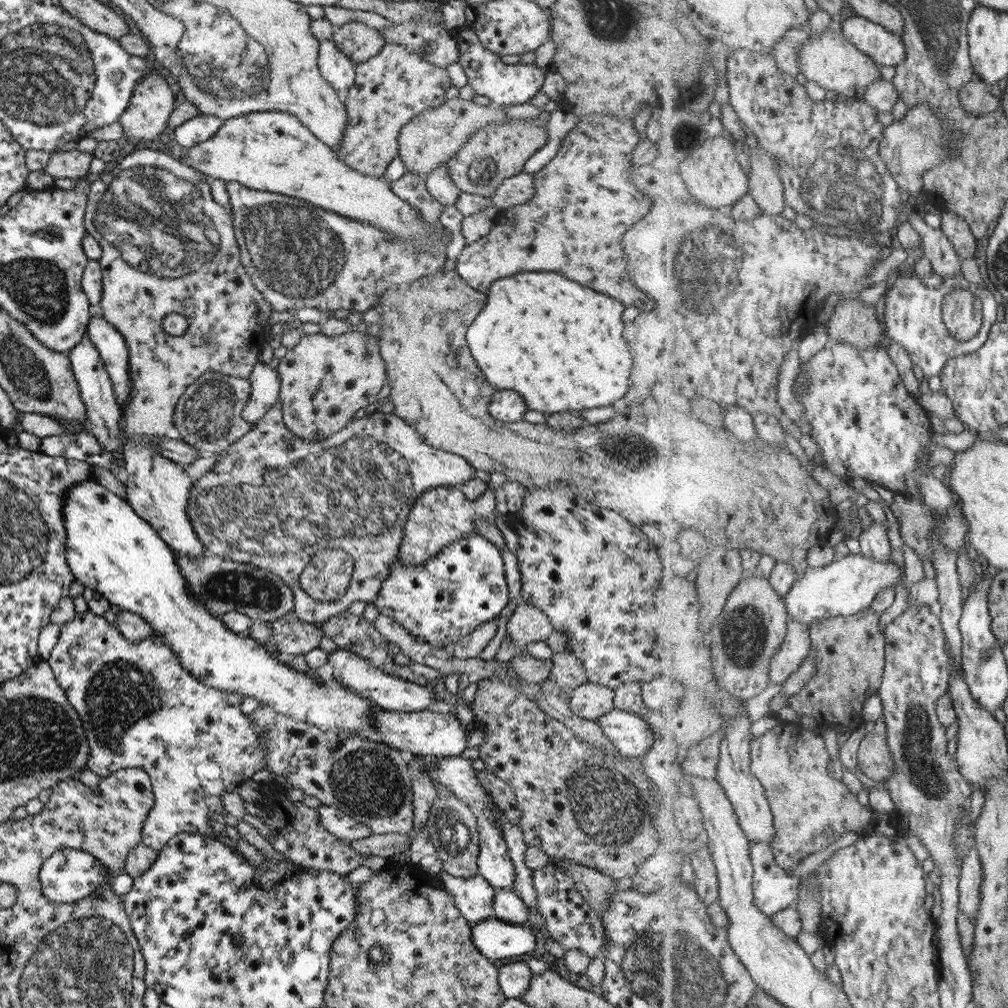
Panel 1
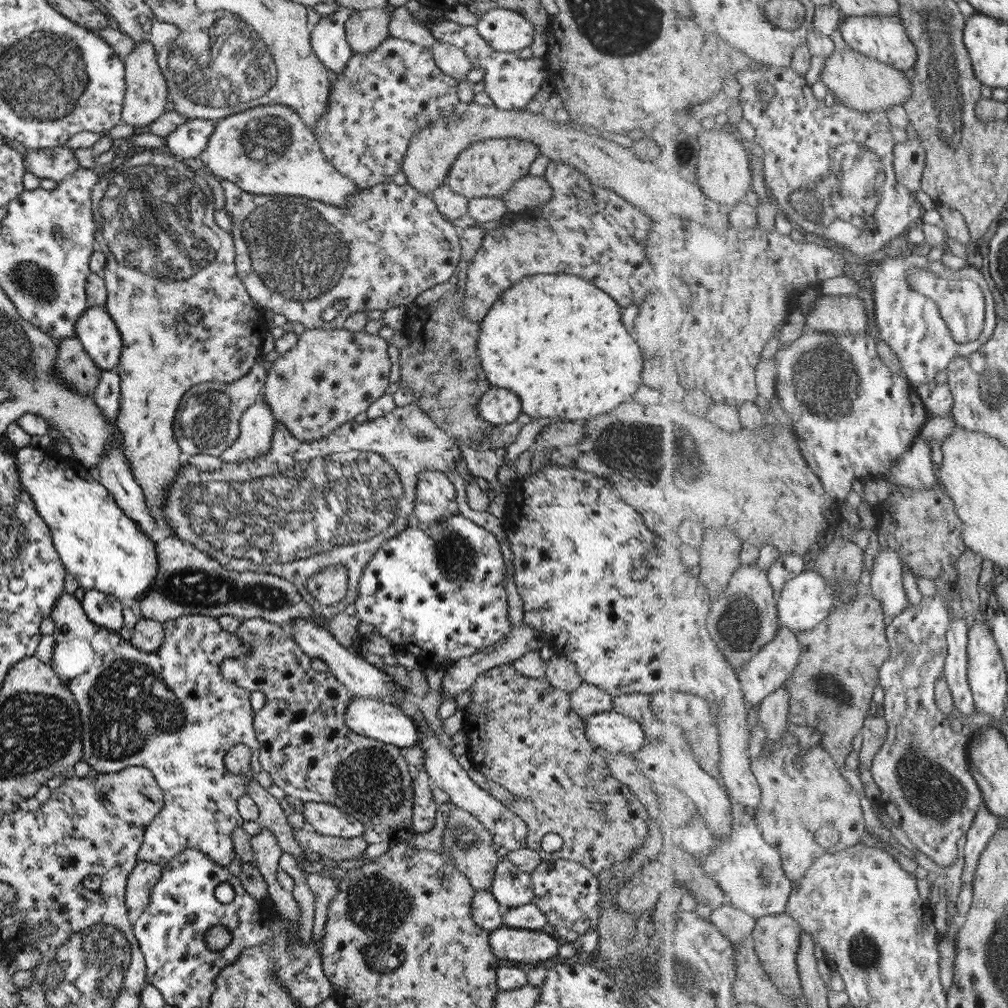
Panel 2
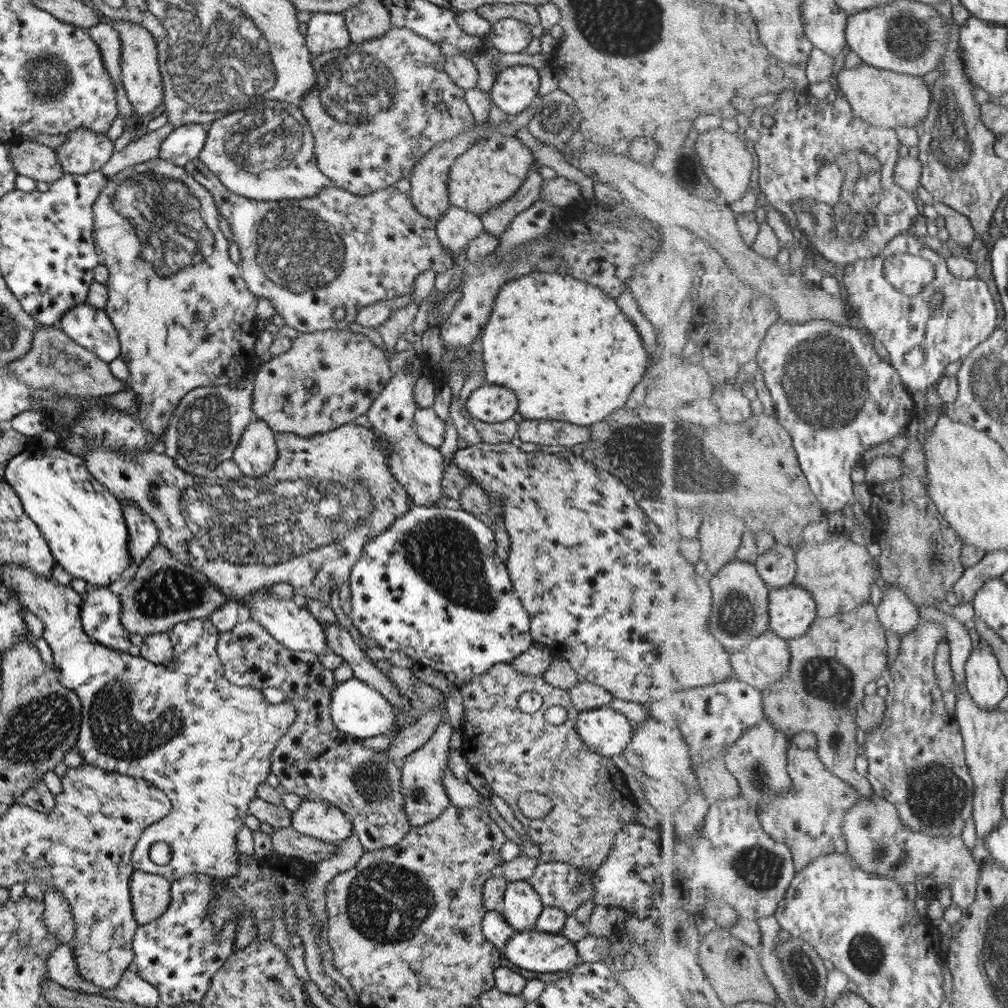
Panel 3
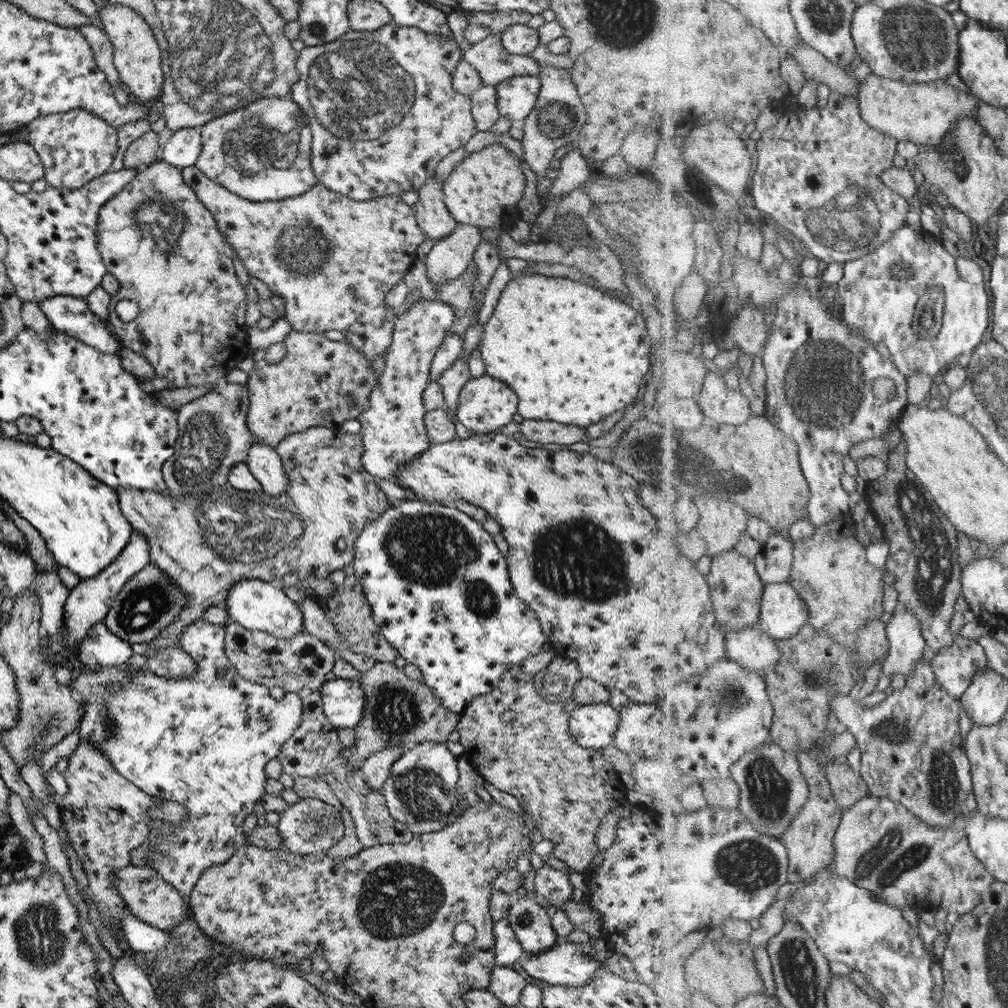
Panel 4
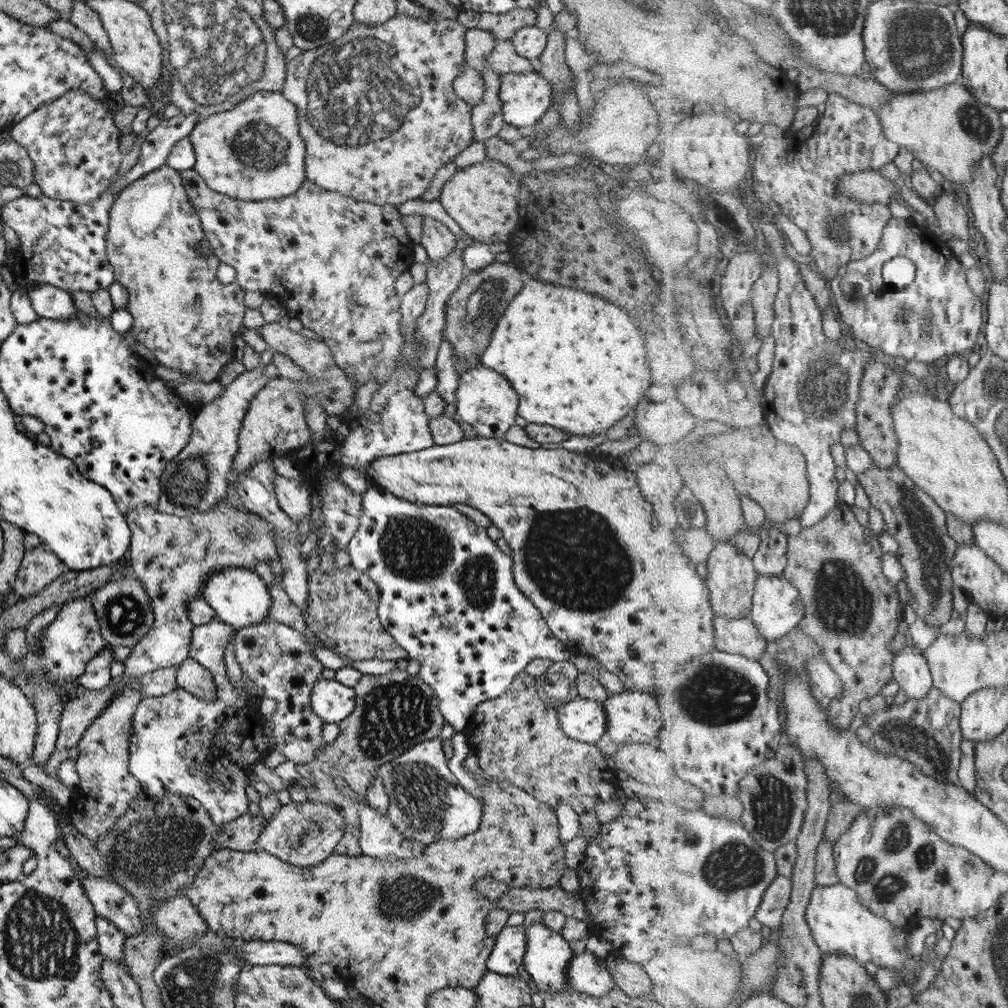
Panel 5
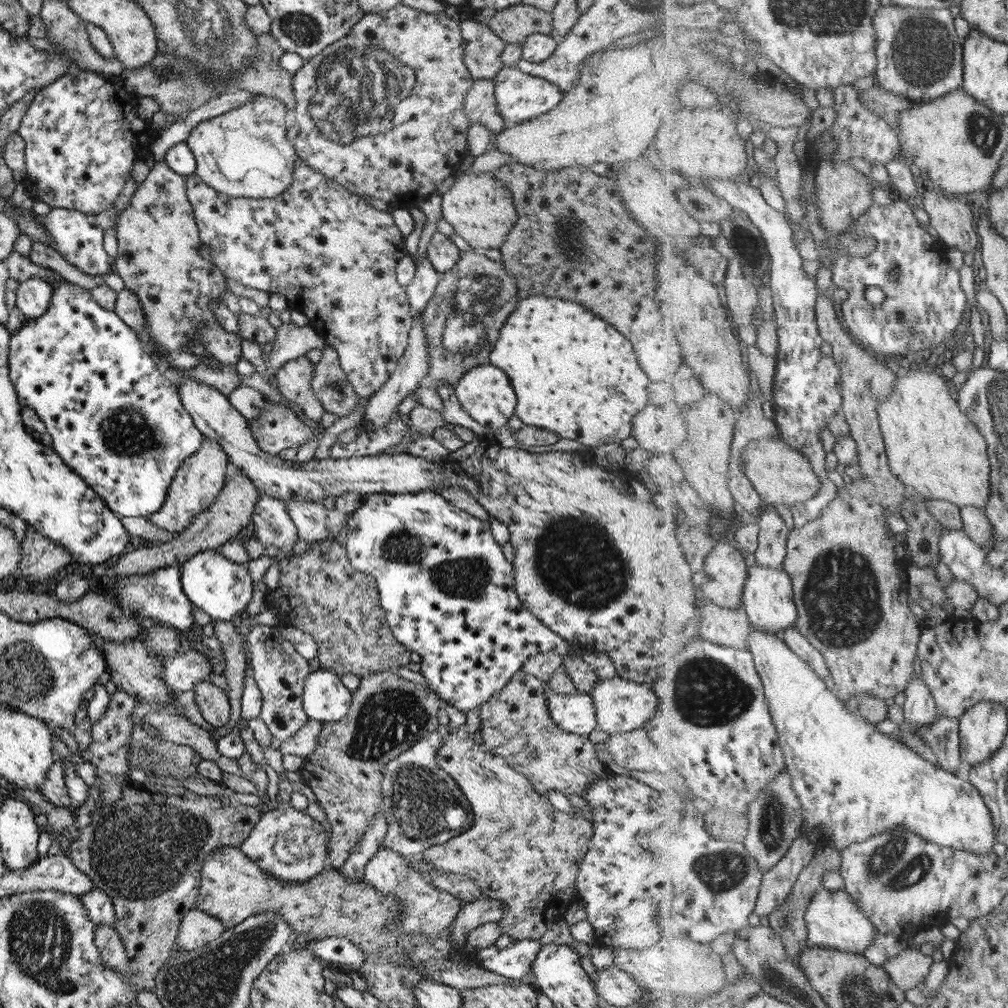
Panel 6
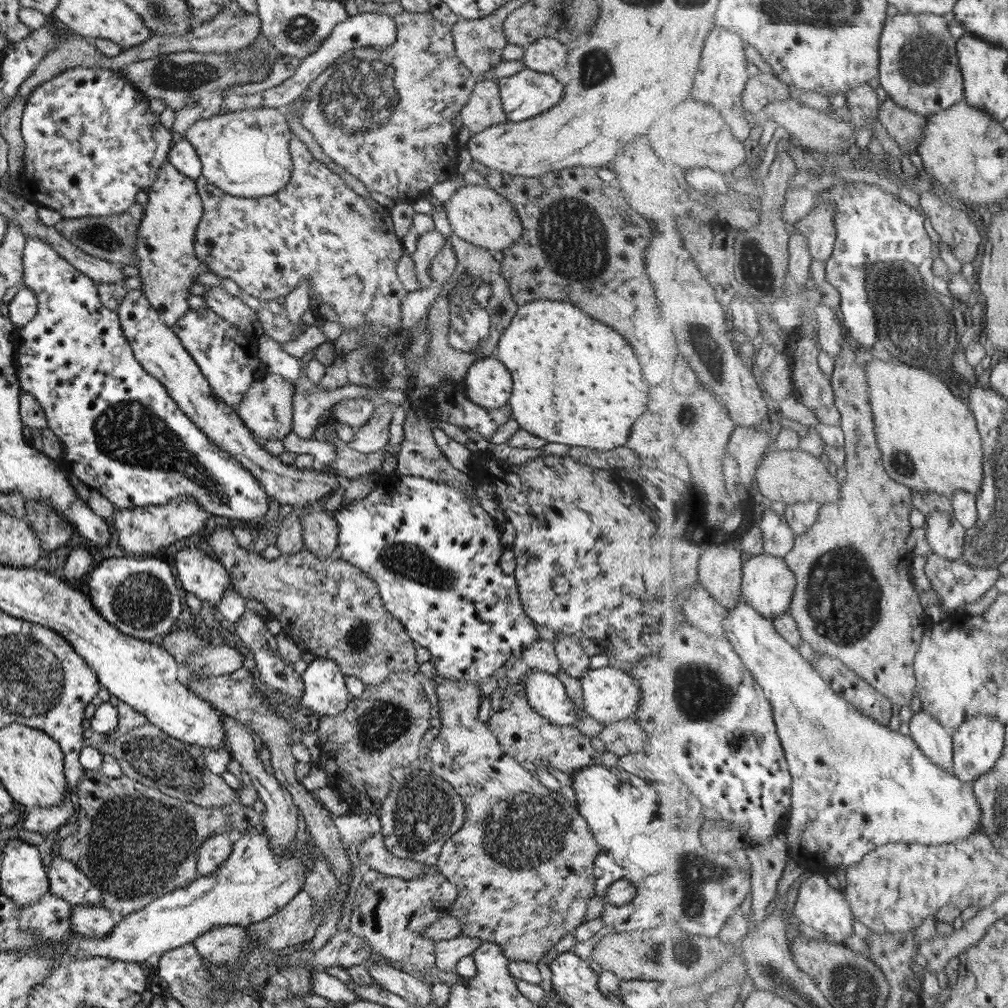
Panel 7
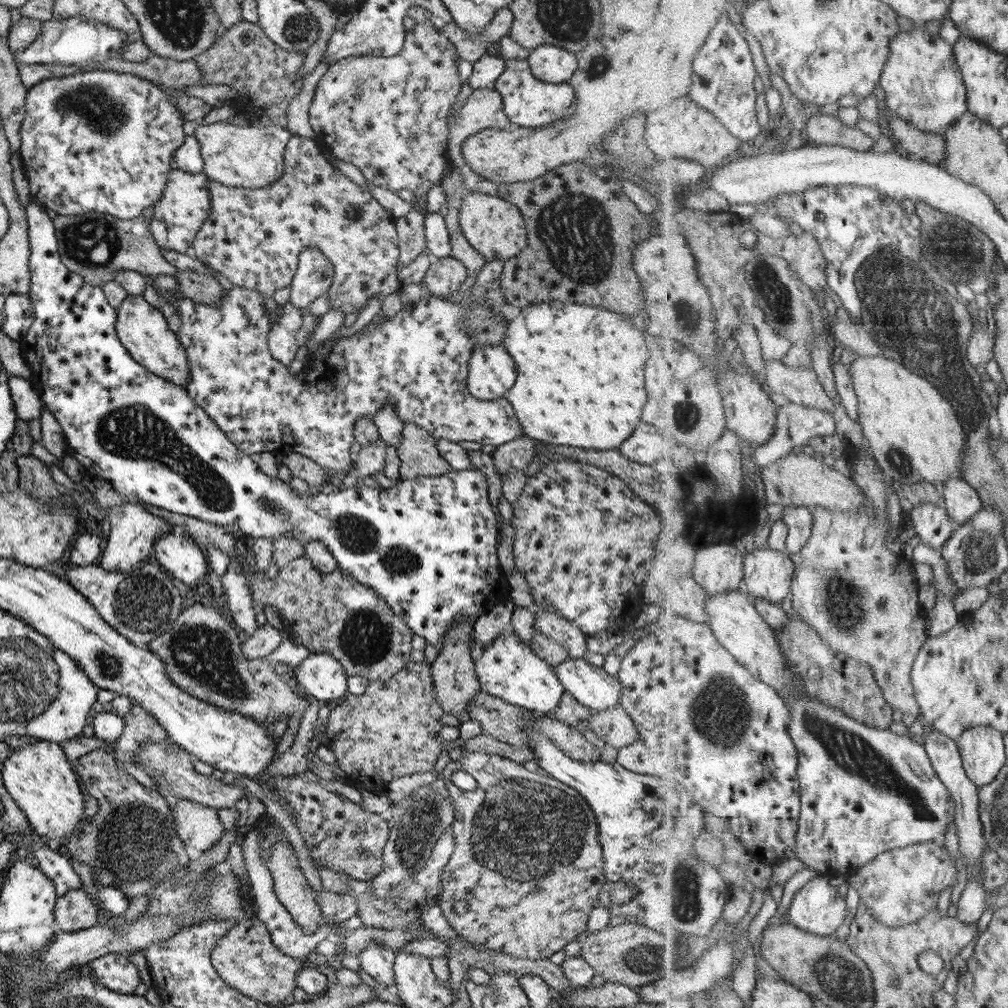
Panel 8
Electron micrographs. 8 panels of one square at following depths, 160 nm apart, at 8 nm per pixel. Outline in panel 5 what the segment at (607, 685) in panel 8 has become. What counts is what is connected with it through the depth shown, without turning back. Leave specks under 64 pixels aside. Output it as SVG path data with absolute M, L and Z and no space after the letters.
M624 688L621 692L608 694L601 703L605 713L605 732L613 742L619 745L655 742L662 727L662 713L658 710L654 694Z

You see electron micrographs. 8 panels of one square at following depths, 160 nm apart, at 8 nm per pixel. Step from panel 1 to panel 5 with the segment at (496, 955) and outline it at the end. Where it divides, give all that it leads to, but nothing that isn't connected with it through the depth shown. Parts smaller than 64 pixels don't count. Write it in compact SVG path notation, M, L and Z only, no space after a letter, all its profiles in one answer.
M587 951L573 953L565 969L565 982L573 991L601 998L616 985L605 968L605 961Z

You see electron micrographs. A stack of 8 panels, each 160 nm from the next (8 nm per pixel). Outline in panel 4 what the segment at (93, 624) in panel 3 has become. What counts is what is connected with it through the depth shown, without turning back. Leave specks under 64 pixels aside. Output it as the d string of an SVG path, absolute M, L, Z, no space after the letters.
M102 620L87 631L78 646L77 657L80 666L103 670L123 664L131 654L130 644L108 632Z

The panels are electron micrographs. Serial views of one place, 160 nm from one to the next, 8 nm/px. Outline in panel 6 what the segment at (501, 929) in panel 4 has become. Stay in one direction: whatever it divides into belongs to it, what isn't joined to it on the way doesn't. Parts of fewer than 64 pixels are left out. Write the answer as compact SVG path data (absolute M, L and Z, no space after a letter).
M531 939L511 942L503 950L497 950L494 946L489 946L485 949L476 950L474 963L483 970L495 972L495 974L505 976L511 981L519 981L531 973L531 962L539 948L539 942Z

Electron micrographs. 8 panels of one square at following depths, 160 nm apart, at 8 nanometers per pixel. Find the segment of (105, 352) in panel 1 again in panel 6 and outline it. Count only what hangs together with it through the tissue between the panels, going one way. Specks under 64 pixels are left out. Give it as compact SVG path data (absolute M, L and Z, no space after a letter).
M31 277L19 282L14 306L27 319L37 318L47 310L51 295L49 282Z

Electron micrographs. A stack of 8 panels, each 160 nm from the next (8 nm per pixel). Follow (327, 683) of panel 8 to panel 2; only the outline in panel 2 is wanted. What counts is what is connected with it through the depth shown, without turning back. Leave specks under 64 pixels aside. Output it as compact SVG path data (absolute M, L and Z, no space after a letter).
M351 697L346 706L344 723L355 734L396 746L407 748L420 743L420 732L409 715L405 715L397 706L383 702L381 699L364 699Z

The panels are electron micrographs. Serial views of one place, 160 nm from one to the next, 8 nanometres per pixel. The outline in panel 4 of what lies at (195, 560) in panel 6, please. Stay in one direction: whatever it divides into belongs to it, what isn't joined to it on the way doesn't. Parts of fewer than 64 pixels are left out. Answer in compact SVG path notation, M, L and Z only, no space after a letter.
M241 580L228 590L223 607L230 621L250 631L259 631L267 637L289 638L303 631L302 614L295 602L281 589L275 589L261 580Z

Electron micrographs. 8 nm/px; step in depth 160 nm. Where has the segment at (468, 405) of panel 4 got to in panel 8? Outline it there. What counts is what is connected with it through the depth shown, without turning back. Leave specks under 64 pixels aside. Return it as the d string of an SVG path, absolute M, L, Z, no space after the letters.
M502 344L482 345L470 352L466 387L479 400L501 398L515 382L515 364Z

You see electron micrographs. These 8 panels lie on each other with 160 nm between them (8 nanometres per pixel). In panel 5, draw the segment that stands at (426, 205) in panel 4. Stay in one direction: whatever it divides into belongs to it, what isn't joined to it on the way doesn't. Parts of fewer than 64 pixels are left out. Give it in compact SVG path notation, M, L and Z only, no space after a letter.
M423 216L420 245L424 248L426 255L433 262L447 258L449 252L455 248L455 236L437 219Z

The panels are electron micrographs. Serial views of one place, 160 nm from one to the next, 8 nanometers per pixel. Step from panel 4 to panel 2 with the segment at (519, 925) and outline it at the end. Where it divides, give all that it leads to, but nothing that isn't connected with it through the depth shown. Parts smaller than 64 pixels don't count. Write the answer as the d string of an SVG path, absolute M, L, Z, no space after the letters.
M506 855L498 857L489 891L497 904L507 908L524 906L533 898L529 873L509 862Z

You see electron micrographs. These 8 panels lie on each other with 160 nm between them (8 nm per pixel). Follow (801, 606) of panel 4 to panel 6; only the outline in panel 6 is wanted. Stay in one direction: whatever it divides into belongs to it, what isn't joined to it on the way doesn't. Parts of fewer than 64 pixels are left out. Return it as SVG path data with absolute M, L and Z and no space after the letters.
M753 565L750 568L750 577L747 578L742 601L752 626L765 632L782 634L783 630L795 625L799 618L799 609L794 599L794 583L784 569Z

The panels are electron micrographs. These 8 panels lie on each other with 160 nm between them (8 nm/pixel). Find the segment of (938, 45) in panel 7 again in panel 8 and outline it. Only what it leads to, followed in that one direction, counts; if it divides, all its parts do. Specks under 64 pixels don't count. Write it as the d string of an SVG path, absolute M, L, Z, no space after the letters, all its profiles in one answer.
M916 25L914 30L901 32L891 41L890 60L880 78L880 87L886 94L886 105L896 114L925 132L944 135L968 111L967 88L962 70L954 53L954 46L943 39L939 33L931 35Z

